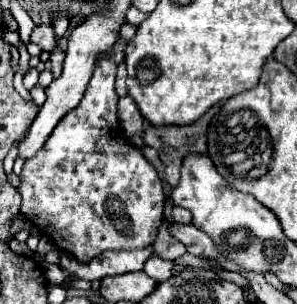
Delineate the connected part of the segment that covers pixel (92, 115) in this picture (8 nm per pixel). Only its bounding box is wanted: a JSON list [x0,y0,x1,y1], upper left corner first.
[17,57,165,263]

